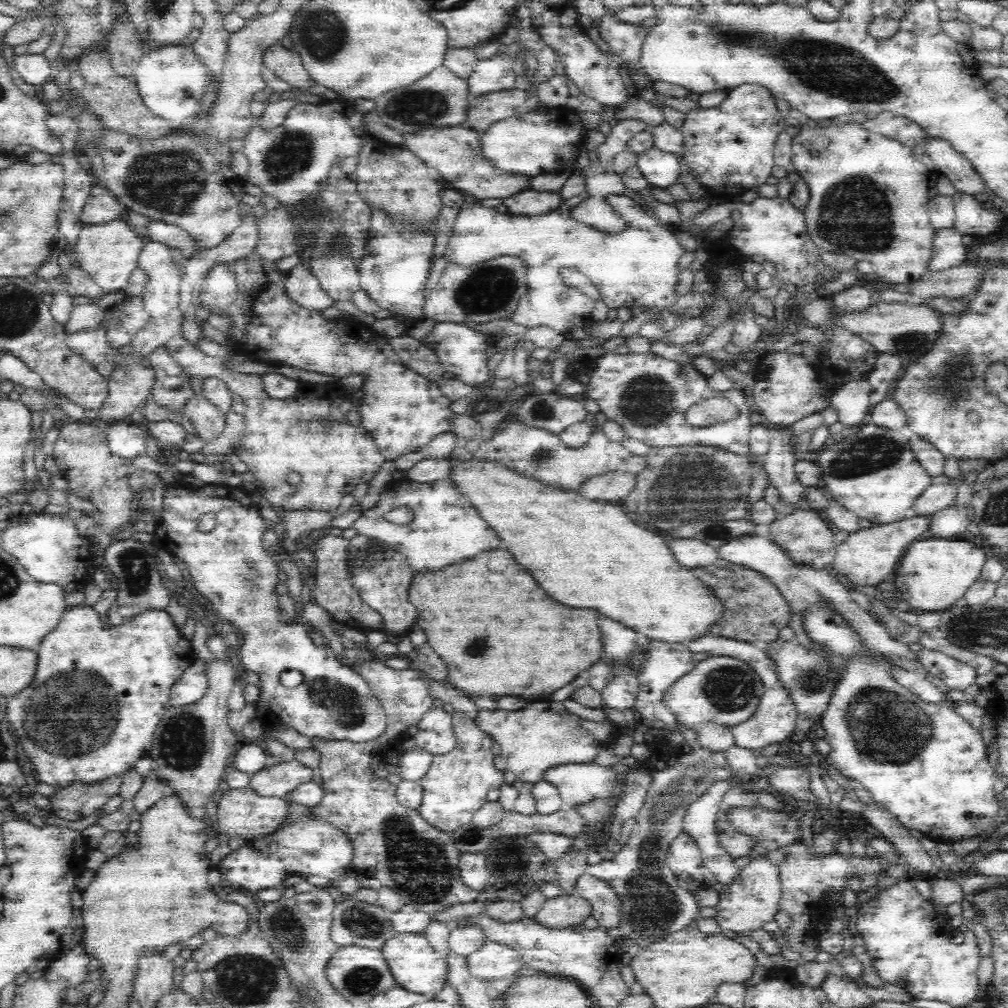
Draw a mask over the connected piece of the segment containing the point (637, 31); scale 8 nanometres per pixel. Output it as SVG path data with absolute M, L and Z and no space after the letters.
M608 10L602 18L592 18L592 28L598 30L600 38L610 46L610 52L618 54L626 66L640 62L642 44L648 34L646 28L624 24Z

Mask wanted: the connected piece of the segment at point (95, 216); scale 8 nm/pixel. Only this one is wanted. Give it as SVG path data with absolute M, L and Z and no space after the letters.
M94 184L92 194L86 200L86 206L84 206L84 212L82 212L84 226L110 224L110 222L120 220L120 218L124 218L124 210L116 202L116 196L112 196L106 188Z

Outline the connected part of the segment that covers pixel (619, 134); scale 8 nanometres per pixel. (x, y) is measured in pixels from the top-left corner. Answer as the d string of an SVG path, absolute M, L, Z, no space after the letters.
M626 118L626 120L616 122L616 126L614 126L612 132L608 134L606 142L604 142L604 144L600 146L600 150L598 150L598 152L600 152L600 162L602 162L602 166L614 162L616 156L618 156L618 152L628 146L630 138L632 138L634 134L642 132L644 128L648 128L648 126L646 126L642 120L636 120L636 118Z

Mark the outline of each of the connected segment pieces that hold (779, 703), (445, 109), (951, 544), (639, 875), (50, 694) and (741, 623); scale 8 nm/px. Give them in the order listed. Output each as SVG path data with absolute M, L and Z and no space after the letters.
M770 688L762 694L754 714L746 722L732 728L732 746L756 750L770 744L780 744L794 732L798 716L800 714L796 714L784 688Z
M440 66L406 88L396 88L378 96L374 104L384 126L394 128L398 134L404 136L406 132L414 132L424 126L462 126L466 122L464 116L468 112L468 96L468 80L460 80L458 76L452 76L444 66Z
M920 538L916 540L904 554L898 574L894 578L898 596L908 602L908 608L916 608L918 612L944 612L958 604L962 604L968 588L980 580L986 554L982 548L972 544L968 538L958 540L932 540Z
M686 748L682 754L664 766L662 770L654 770L650 776L650 784L646 788L644 804L636 816L636 822L630 830L626 846L622 846L620 854L614 860L604 860L598 866L590 866L594 876L610 880L612 886L620 892L624 900L624 912L620 922L620 932L634 942L650 944L658 940L662 934L678 932L686 924L698 918L700 906L696 896L684 890L676 878L676 874L666 864L666 850L670 848L672 840L684 832L684 818L688 808L714 784L728 784L734 782L734 766L728 762L726 750L710 750L710 748Z
M94 606L68 608L64 612L64 616L60 618L58 626L38 644L36 656L38 656L38 664L36 664L36 670L34 670L32 682L24 690L20 690L12 698L8 698L8 720L14 728L14 732L16 732L18 742L26 750L28 760L34 764L34 772L38 774L40 782L46 782L46 784L54 786L56 790L70 788L70 784L86 784L86 786L102 784L104 780L124 776L128 770L132 770L136 766L136 762L140 758L150 756L150 750L154 748L154 734L158 732L158 724L162 722L162 716L166 716L166 712L172 706L172 702L170 702L172 688L174 688L176 680L182 678L186 668L192 666L192 662L196 660L194 648L190 648L188 640L178 632L172 616L166 610L148 610L148 612L140 614L138 618L134 618L130 622L124 622L120 626L106 626L106 624L102 624L100 614L94 610Z
M718 558L706 568L696 568L692 574L716 596L716 600L722 604L722 614L712 626L714 636L726 636L740 642L750 644L768 644L772 640L780 638L780 630L790 626L792 618L792 606L786 600L786 594L770 582L764 574L758 574L746 566L738 566L734 562L726 562Z

